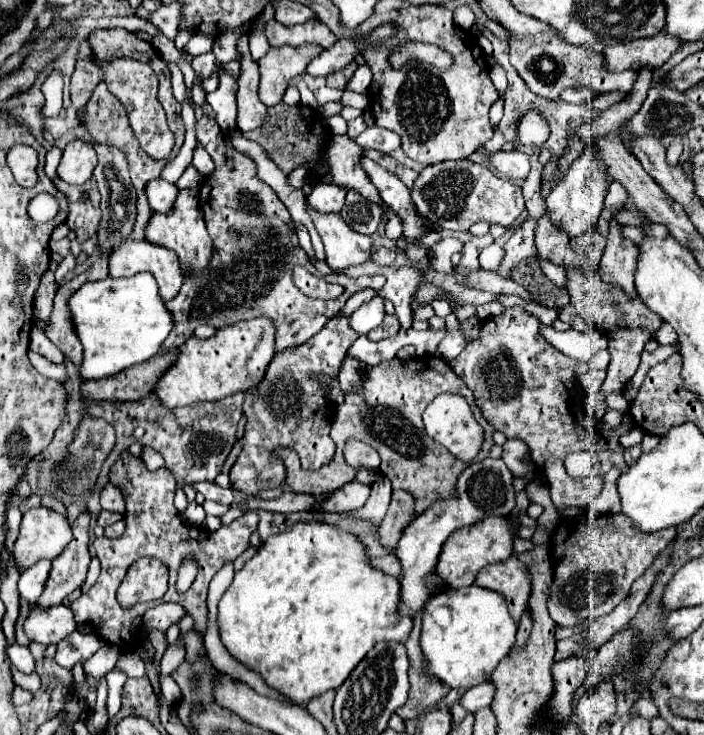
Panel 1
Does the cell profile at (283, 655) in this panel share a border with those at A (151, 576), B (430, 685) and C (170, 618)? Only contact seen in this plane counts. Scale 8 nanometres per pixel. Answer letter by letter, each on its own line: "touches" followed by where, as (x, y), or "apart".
A: apart
B: touches (411, 629)
C: apart

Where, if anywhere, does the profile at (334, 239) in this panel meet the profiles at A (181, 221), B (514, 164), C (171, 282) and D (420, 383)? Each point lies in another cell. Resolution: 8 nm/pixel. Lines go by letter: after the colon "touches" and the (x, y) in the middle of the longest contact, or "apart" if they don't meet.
A: apart
B: apart
C: apart
D: apart

